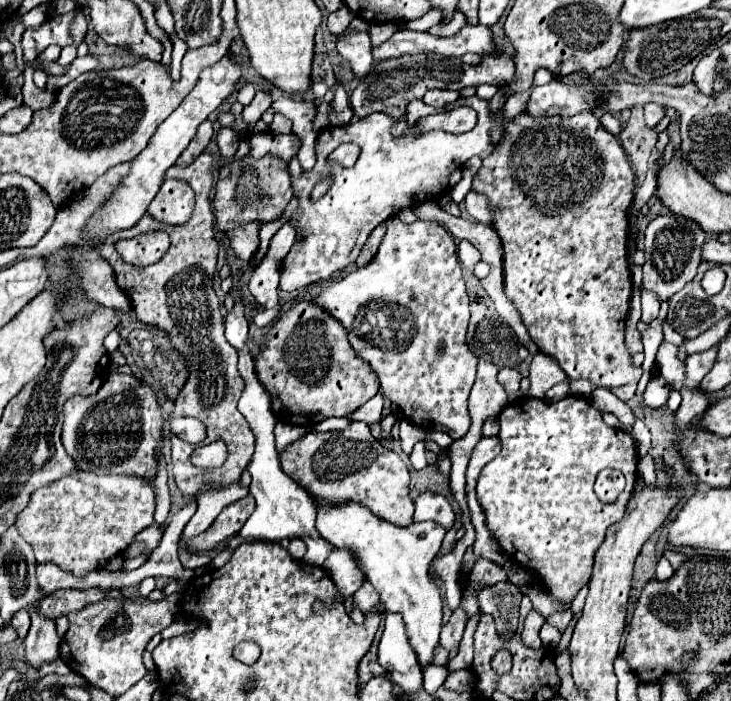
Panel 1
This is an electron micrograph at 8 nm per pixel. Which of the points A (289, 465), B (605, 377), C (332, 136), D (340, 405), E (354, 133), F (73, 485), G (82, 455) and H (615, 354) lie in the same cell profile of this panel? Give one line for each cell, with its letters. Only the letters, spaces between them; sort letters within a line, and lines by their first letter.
A
B H
C E
D
F
G

